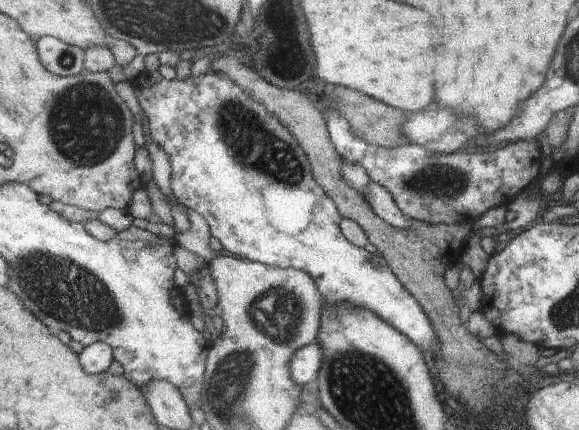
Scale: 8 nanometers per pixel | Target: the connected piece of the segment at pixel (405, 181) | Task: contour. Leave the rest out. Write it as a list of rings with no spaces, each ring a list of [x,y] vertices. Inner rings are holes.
[[[337,108],[328,110],[326,122],[331,142],[340,156],[349,164],[363,166],[377,184],[393,195],[405,216],[427,224],[450,225],[477,220],[490,208],[507,206],[541,175],[542,154],[535,158],[537,146],[529,139],[521,142],[521,146],[509,144],[491,152],[459,148],[439,154],[417,145],[373,146],[349,128],[349,120],[341,116]]]

